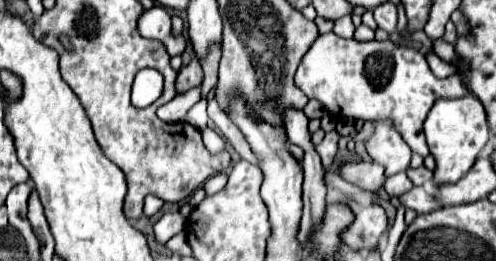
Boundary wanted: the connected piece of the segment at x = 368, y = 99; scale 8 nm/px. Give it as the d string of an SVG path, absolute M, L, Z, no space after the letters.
M334 33L320 35L312 45L310 51L302 57L302 63L296 71L296 85L304 91L308 99L316 99L322 103L322 107L334 117L342 121L378 121L378 119L390 119L392 127L402 135L402 139L408 143L412 153L418 153L420 157L430 155L422 123L426 119L426 113L434 105L436 99L450 99L450 97L464 97L468 91L464 89L460 79L438 79L424 57L420 49L398 45L390 39L386 41L366 41L360 43L356 39L342 39Z

